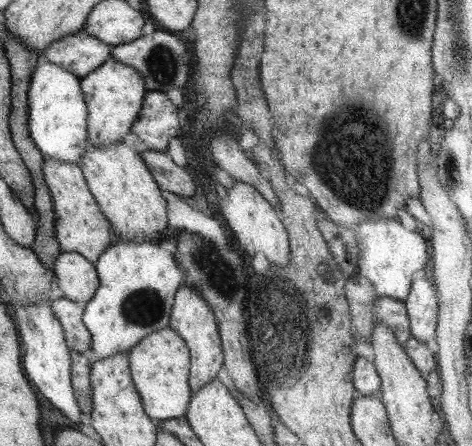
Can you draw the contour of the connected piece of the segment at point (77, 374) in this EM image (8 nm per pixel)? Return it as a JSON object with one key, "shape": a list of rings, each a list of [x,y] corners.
{"shape":[[[75,350],[71,352],[71,382],[75,398],[79,409],[87,415],[92,412],[91,363],[88,354]]]}

